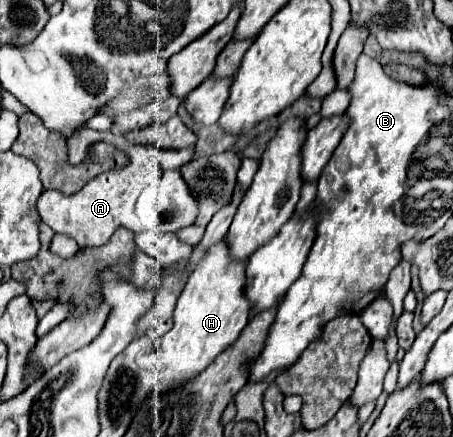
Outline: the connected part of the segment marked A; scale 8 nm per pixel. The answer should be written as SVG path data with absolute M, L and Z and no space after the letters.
M81 128L79 132L75 132L73 136L67 138L69 164L79 164L87 156L89 144L99 142L99 140L115 144L121 152L125 152L129 156L129 164L123 168L111 168L111 170L95 176L79 192L75 192L71 196L63 194L59 190L45 190L43 196L39 198L39 214L43 216L43 222L49 224L53 228L53 232L67 234L73 240L77 240L79 248L105 244L119 226L127 226L135 234L139 234L144 227L141 228L141 222L135 216L133 206L135 206L135 200L141 194L141 190L145 186L155 186L155 183L152 185L151 180L156 180L156 184L159 184L163 170L179 170L183 164L187 164L191 160L191 154L193 154L193 148L163 150L163 148L155 148L155 146L137 146L137 144L127 142L127 138L123 134L117 134L111 130L97 132L91 128Z

